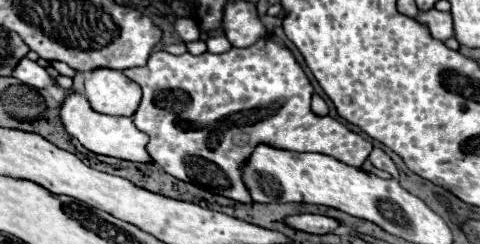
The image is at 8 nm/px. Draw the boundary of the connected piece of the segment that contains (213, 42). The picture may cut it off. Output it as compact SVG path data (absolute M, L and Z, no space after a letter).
M210 37L206 41L206 45L208 45L208 51L212 51L212 53L224 53L224 51L228 51L232 47L226 37Z

